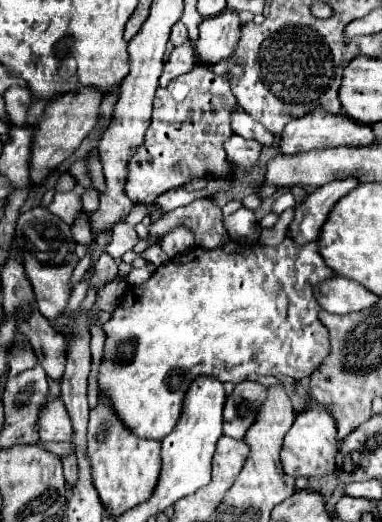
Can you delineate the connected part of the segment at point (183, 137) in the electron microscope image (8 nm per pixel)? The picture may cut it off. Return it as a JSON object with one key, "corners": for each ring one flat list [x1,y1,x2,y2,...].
{"corners":[[196,64,192,72,172,80,166,88,158,88,146,140,136,148,128,166,128,198,136,204,154,202,162,192,178,188,194,178,226,174,230,162,224,152,224,142,232,136,230,116,234,106,236,98,228,80,216,76,202,64]]}

